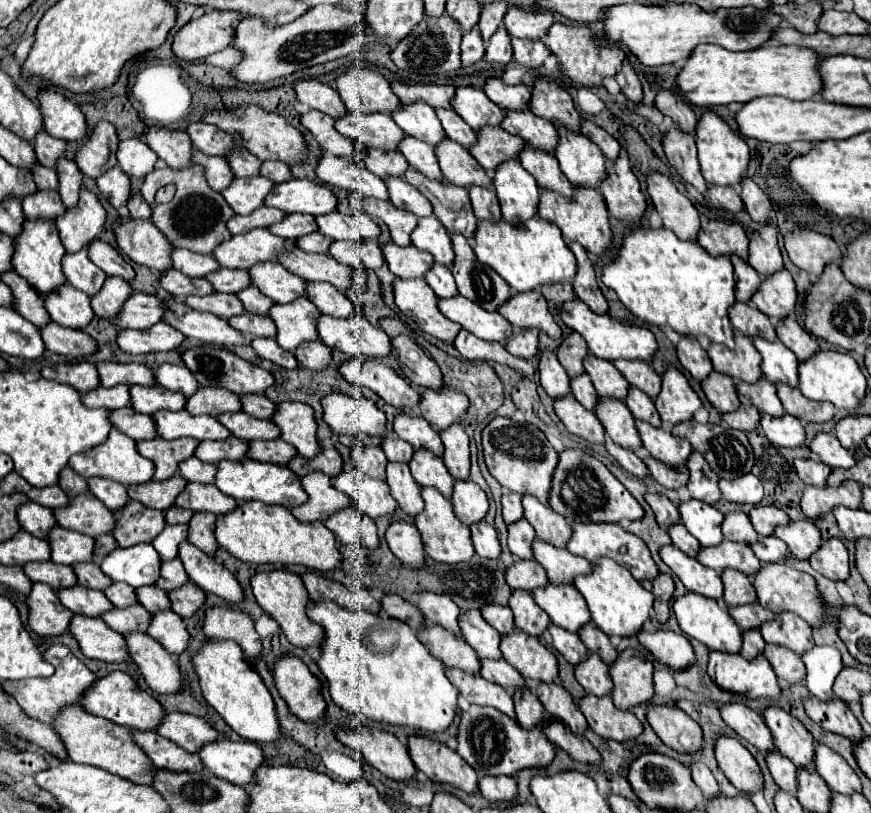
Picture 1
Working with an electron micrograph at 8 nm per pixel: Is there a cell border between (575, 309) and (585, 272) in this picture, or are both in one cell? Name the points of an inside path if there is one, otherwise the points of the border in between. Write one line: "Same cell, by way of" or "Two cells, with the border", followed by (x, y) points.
Two cells, with the border (576, 296), (579, 299), (581, 299), (581, 301), (584, 301), (589, 306), (589, 309), (591, 309), (591, 311), (594, 311), (598, 314), (608, 314)

